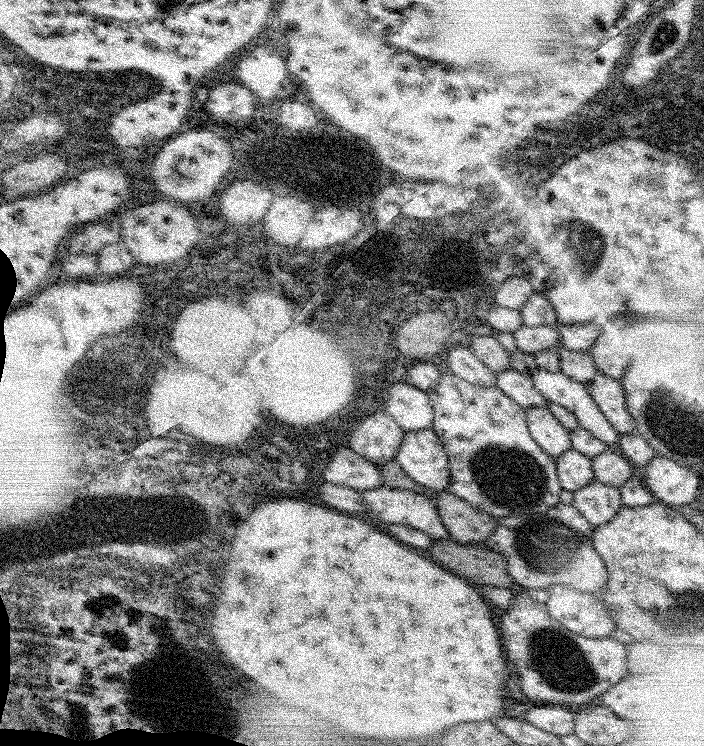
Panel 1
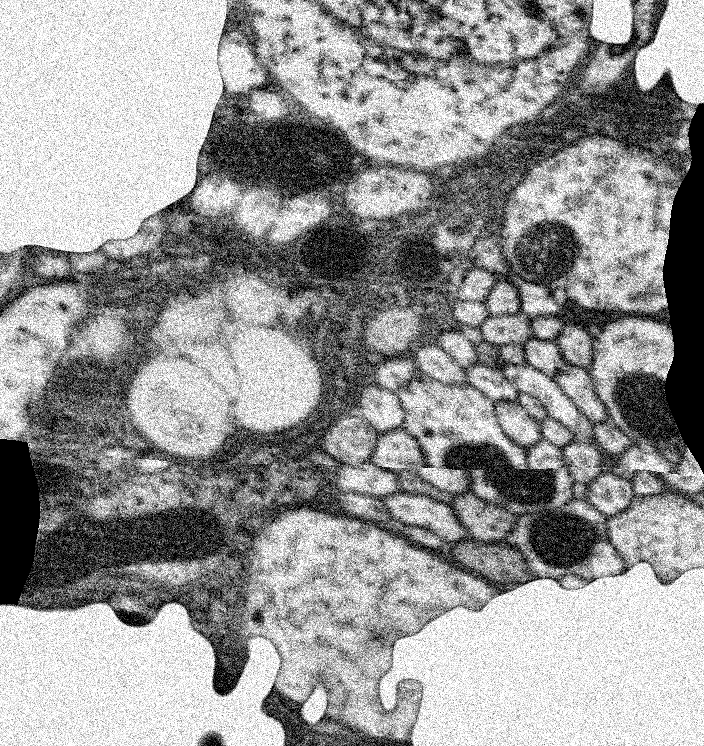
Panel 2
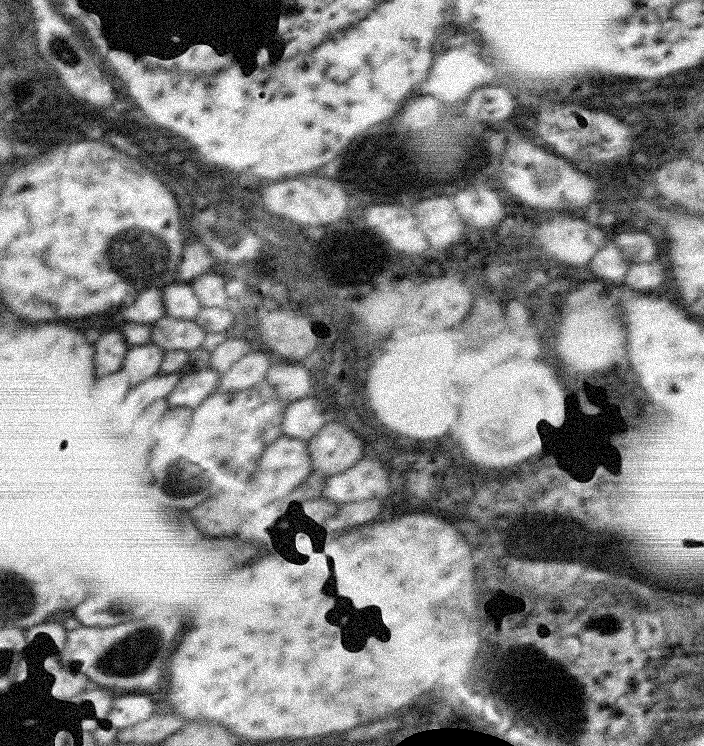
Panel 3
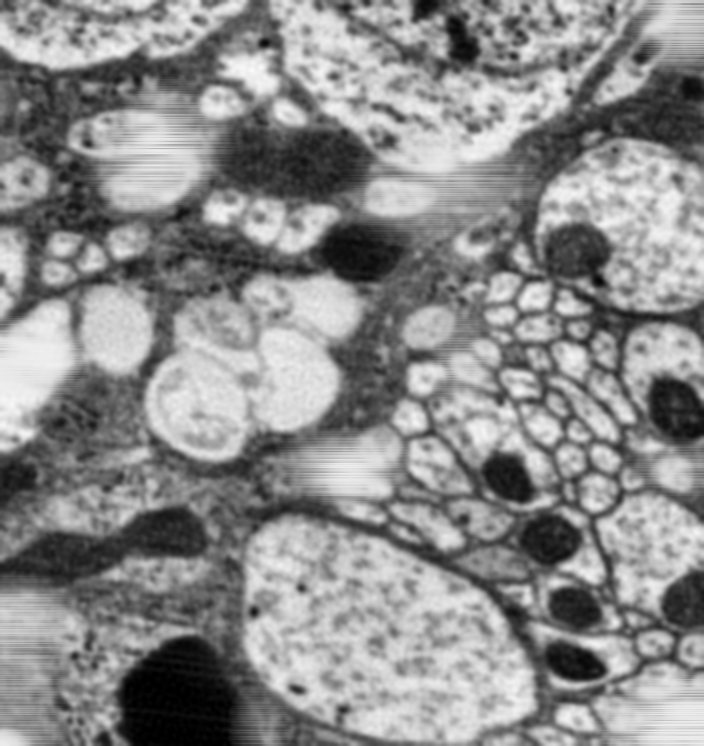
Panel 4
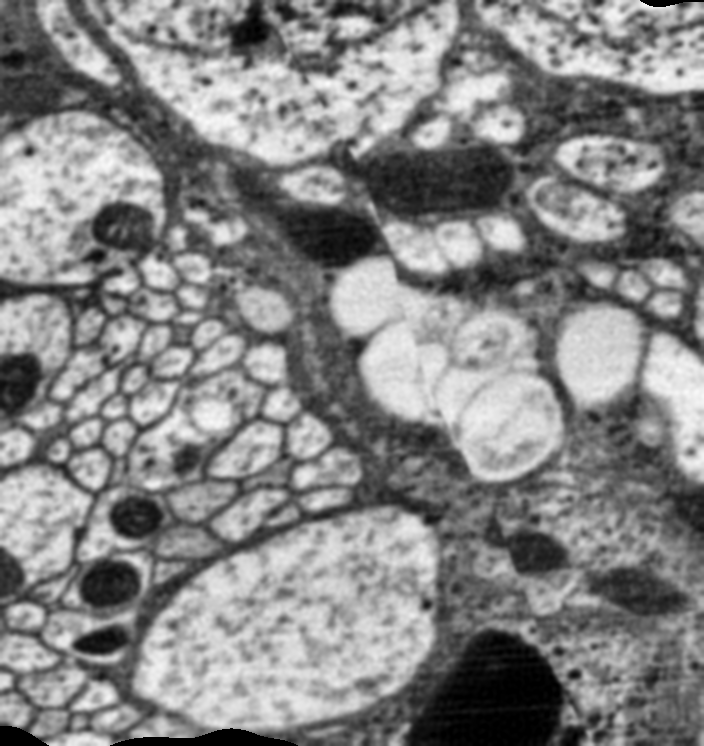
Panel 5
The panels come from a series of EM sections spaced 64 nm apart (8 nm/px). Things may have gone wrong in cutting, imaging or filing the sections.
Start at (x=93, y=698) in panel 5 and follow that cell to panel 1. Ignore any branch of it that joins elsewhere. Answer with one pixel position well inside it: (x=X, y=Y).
(x=556, y=721)

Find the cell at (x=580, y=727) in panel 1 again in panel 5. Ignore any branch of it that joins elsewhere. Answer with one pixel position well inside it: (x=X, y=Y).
(x=51, y=690)

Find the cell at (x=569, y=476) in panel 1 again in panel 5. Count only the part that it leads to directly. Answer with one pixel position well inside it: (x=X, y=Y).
(x=119, y=435)

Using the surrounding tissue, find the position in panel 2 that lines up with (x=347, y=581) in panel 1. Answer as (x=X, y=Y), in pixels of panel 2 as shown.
(x=362, y=585)

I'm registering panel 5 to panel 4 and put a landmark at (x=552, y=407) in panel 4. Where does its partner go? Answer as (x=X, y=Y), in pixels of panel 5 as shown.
(x=143, y=385)

